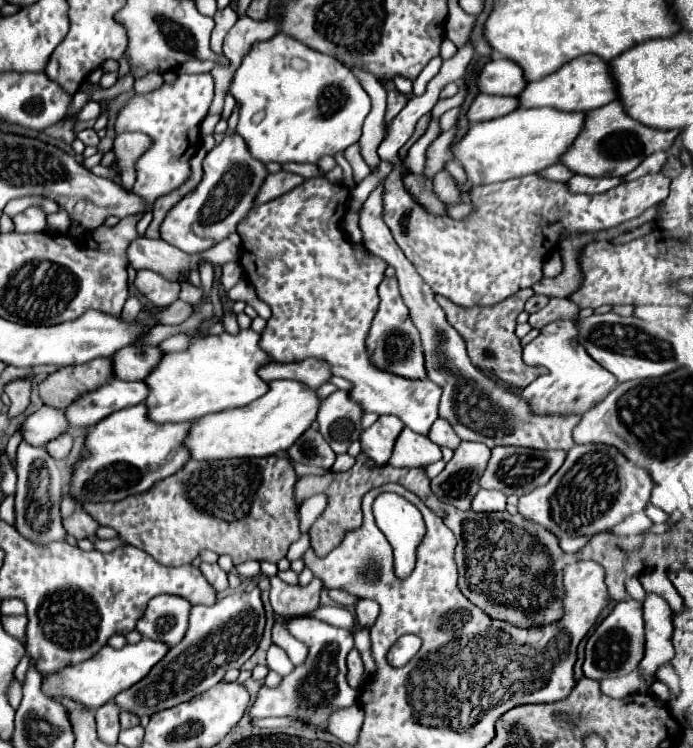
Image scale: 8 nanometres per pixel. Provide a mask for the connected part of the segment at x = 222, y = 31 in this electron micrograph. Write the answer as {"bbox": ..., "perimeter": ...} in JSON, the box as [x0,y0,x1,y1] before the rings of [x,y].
{"bbox":[211,5,237,51],"perimeter":[[[227,5],[225,9],[217,11],[215,13],[215,29],[211,33],[211,45],[213,45],[213,51],[221,51],[221,45],[223,45],[223,37],[227,35],[227,31],[237,23],[237,13],[231,9],[231,5]]]}

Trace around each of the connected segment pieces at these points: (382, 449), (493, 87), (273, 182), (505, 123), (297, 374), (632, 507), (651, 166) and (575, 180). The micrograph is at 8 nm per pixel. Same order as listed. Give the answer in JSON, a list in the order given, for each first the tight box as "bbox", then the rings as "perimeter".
[{"bbox":[361,417,403,465],"perimeter":[[[379,417],[369,429],[361,435],[363,453],[373,459],[377,465],[385,465],[391,457],[395,439],[403,431],[403,423],[397,417]]]},{"bbox":[477,59,525,95],"perimeter":[[[491,59],[477,77],[479,93],[487,95],[519,95],[525,87],[523,71],[509,59]]]},{"bbox":[255,171,303,205],"perimeter":[[[279,171],[279,173],[267,175],[265,177],[265,183],[261,185],[261,189],[259,189],[257,197],[255,197],[255,205],[261,205],[261,203],[271,201],[271,199],[277,199],[279,195],[295,189],[301,183],[303,183],[303,177],[301,175],[287,173],[287,171]]]},{"bbox":[453,107,585,187],"perimeter":[[[551,107],[515,109],[493,121],[473,123],[467,135],[455,143],[453,155],[463,165],[471,187],[539,173],[541,169],[555,165],[559,155],[567,151],[583,127],[583,117],[585,113],[565,113]]]},{"bbox":[259,359,331,389],"perimeter":[[[305,359],[297,363],[271,361],[265,367],[259,367],[259,377],[265,381],[291,379],[291,381],[299,381],[299,383],[305,383],[307,387],[317,389],[331,377],[331,371],[329,371],[329,365],[319,359]]]},{"bbox":[519,445,653,537],"perimeter":[[[575,445],[551,481],[519,499],[519,513],[563,537],[591,537],[619,525],[625,517],[645,511],[653,481],[641,467],[629,463],[609,445]]]},{"bbox":[623,151,669,181],"perimeter":[[[657,151],[657,153],[649,155],[649,157],[645,157],[643,163],[641,163],[635,171],[627,173],[623,179],[625,179],[625,181],[633,181],[633,179],[643,177],[643,175],[647,175],[647,173],[659,173],[661,167],[663,167],[663,163],[667,161],[667,157],[669,157],[669,155],[667,155],[665,151]]]},{"bbox":[567,175,621,195],"perimeter":[[[573,175],[569,181],[567,181],[567,187],[569,191],[573,193],[583,193],[583,195],[595,195],[595,193],[605,193],[607,189],[619,185],[621,179],[615,177],[615,179],[609,179],[609,177],[587,177],[587,175]]]}]

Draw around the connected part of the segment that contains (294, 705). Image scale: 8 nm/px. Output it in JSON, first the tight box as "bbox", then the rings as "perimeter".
{"bbox":[259,613,357,725],"perimeter":[[[275,613],[273,621],[285,623],[287,631],[309,647],[307,661],[301,667],[295,667],[291,675],[283,677],[279,687],[275,689],[261,687],[259,695],[273,695],[273,717],[291,715],[309,725],[325,725],[331,711],[355,705],[357,691],[351,689],[345,679],[345,673],[347,673],[345,657],[353,649],[353,635],[347,629],[333,627],[329,623],[311,619],[311,617],[283,617]]]}

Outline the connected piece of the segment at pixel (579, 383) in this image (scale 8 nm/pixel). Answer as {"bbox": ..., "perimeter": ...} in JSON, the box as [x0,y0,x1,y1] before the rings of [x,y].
{"bbox":[521,319,617,413],"perimeter":[[[561,319],[545,325],[539,335],[523,347],[523,361],[531,367],[545,369],[545,373],[521,391],[521,397],[529,401],[535,413],[585,413],[617,383],[617,379],[577,343],[577,319]]]}

